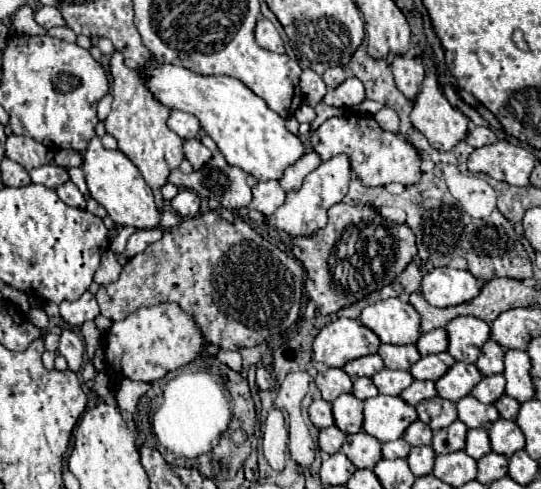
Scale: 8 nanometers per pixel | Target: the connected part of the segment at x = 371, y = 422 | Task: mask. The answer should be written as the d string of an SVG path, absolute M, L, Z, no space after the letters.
M377 395L365 401L363 431L377 437L381 443L399 439L405 429L417 421L417 411L401 397Z

